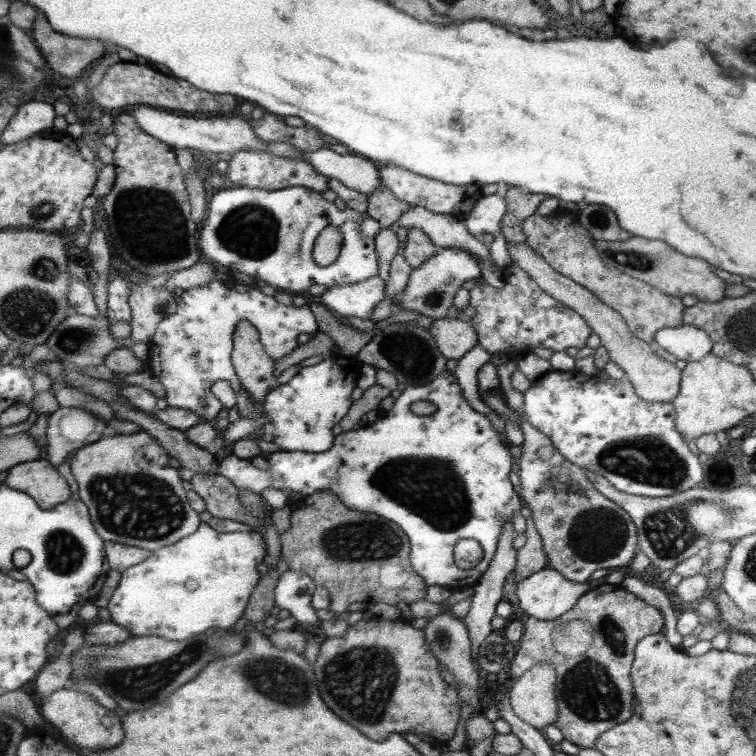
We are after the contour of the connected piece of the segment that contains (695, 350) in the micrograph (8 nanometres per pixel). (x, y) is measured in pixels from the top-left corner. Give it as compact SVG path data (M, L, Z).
M694 325L663 328L654 336L654 348L668 351L678 360L696 362L711 354L712 339L706 331Z

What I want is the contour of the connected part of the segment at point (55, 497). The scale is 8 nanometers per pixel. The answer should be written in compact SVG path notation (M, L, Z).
M48 458L10 467L4 483L14 490L28 493L43 509L65 503L72 493L66 480L54 469Z

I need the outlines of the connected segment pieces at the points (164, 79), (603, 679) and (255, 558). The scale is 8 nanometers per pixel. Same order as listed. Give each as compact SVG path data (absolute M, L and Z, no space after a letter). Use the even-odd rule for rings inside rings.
M119 61L107 67L102 82L92 92L94 102L103 109L122 108L134 104L149 105L164 111L181 110L193 116L196 112L210 112L210 114L228 114L236 108L238 98L230 94L210 94L199 90L182 78L164 74L150 64L139 65L132 61Z
M608 583L600 584L580 596L575 607L560 618L588 620L594 628L592 648L576 658L566 658L558 654L552 646L552 640L548 638L552 630L552 620L542 622L529 616L524 620L520 650L511 661L510 673L513 678L522 676L540 660L554 665L558 718L553 725L561 730L564 739L581 748L593 748L602 732L632 717L635 692L631 666L635 647L643 637L663 632L665 620L660 610L654 606L649 606L620 585Z
M202 521L190 536L160 547L147 560L121 572L122 578L110 596L107 608L112 621L136 637L158 635L179 641L206 631L231 632L244 622L244 609L260 576L257 567L264 563L266 555L265 540L252 527L243 527L236 532L218 532Z

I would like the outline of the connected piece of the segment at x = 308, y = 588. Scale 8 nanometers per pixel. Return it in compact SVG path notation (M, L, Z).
M286 570L275 587L275 606L294 616L297 623L319 625L320 620L311 604L315 584L310 576L294 570Z

